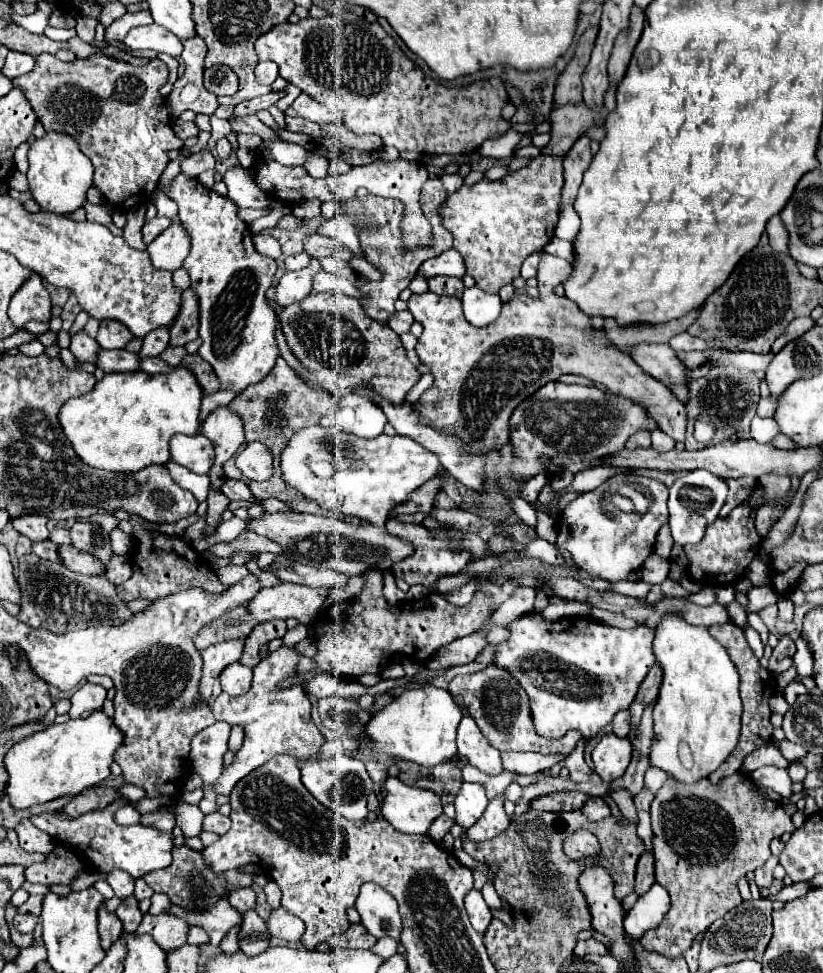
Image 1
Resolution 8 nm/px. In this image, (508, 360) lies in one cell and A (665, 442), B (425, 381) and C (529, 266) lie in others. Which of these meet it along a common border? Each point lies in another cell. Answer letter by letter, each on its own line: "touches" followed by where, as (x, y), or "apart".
A: touches (667, 434)
B: touches (427, 389)
C: touches (537, 264)

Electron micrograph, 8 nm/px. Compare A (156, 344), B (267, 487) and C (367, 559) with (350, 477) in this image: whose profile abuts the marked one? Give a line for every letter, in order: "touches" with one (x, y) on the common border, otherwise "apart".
A: apart
B: touches (288, 484)
C: touches (372, 524)

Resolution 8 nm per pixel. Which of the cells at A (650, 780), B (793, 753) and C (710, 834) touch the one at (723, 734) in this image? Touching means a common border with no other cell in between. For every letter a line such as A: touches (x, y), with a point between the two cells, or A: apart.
A: touches (661, 770)
B: apart
C: touches (686, 782)

